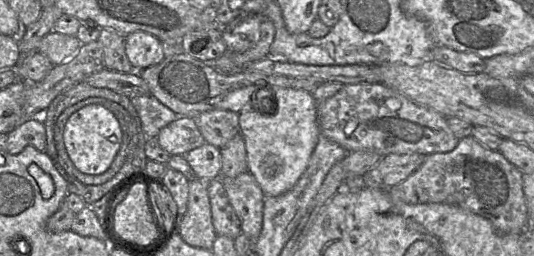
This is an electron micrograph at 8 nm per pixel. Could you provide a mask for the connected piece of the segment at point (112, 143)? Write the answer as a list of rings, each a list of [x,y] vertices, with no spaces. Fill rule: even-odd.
[[[86,105],[68,119],[63,133],[67,153],[82,173],[100,175],[108,170],[122,143],[122,129],[115,115],[102,105]]]

